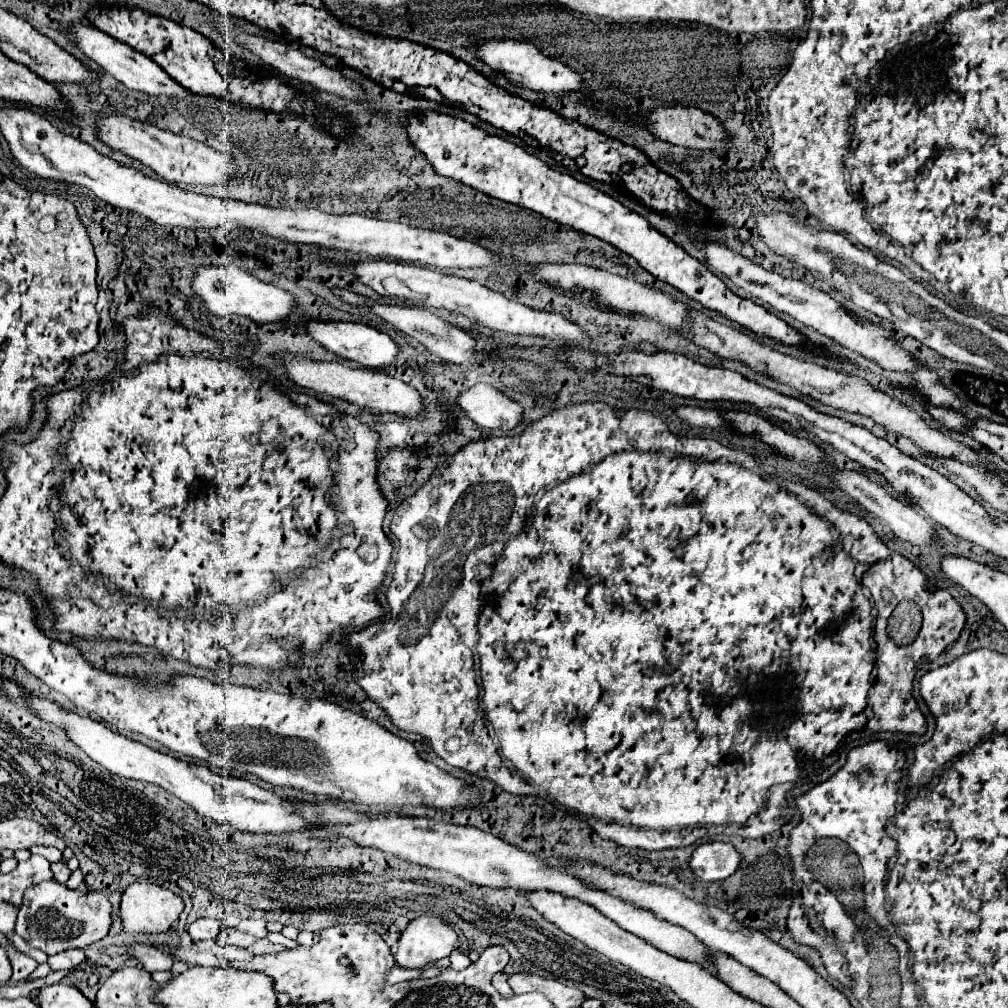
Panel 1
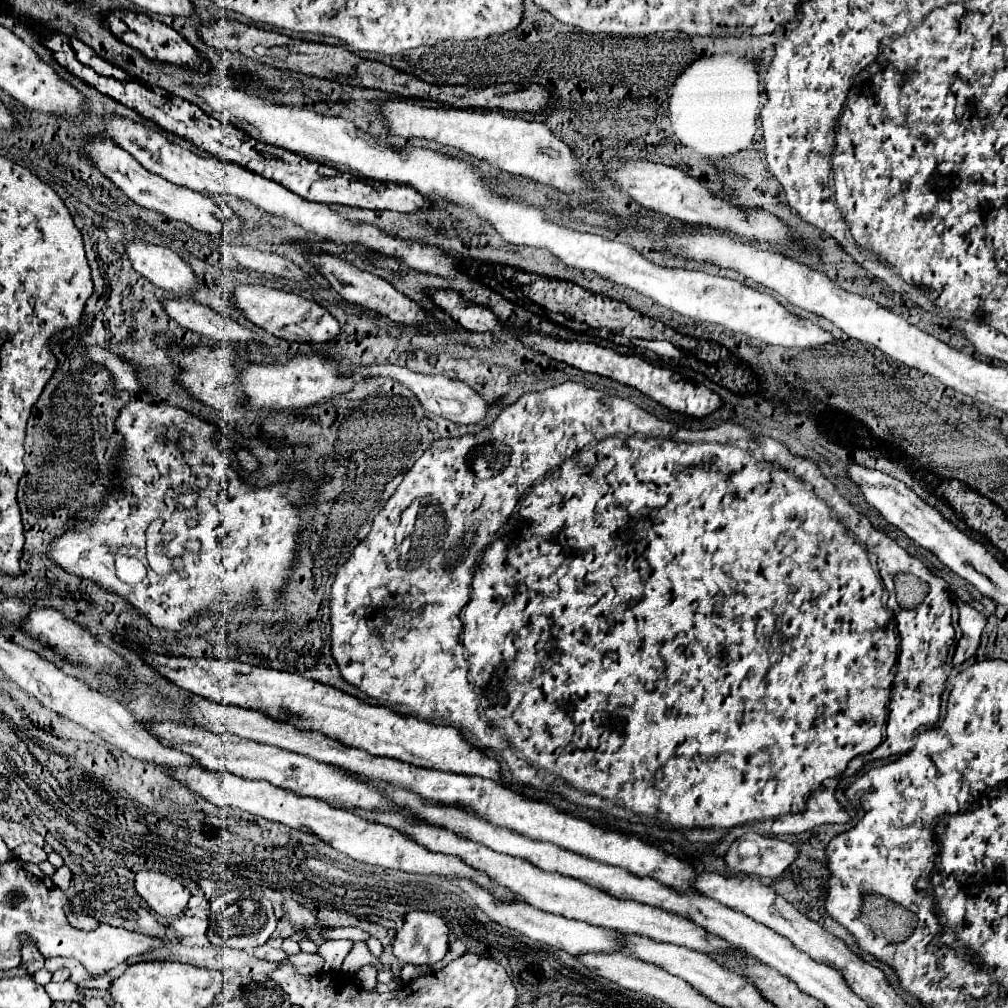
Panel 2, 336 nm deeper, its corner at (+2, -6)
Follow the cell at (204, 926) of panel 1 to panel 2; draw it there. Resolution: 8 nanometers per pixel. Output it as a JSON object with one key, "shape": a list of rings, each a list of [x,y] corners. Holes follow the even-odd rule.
{"shape":[[[178,917],[172,923],[172,927],[178,937],[194,937],[194,935],[204,935],[208,929],[208,923],[198,917]]]}

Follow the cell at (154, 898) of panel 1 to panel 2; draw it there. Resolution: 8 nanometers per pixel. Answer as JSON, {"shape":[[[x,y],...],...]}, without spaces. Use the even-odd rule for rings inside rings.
{"shape":[[[140,871],[136,875],[134,887],[148,907],[162,917],[182,915],[190,899],[190,891],[182,887],[180,881],[156,871]]]}

